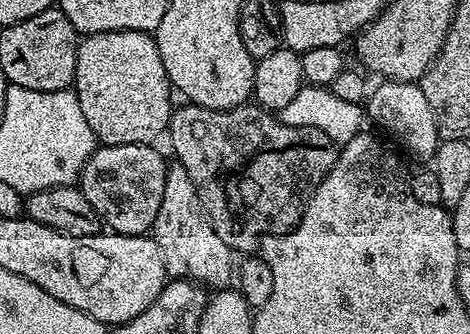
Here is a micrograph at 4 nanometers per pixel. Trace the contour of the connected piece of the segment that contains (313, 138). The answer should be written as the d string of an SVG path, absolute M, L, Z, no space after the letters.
M245 102L237 108L214 110L197 104L185 103L172 113L166 129L167 139L172 139L175 159L190 174L190 182L198 190L218 238L226 242L233 253L252 254L259 249L261 240L268 236L281 236L296 227L308 205L312 191L330 174L336 164L338 145L322 130L286 126L279 115L252 102Z

